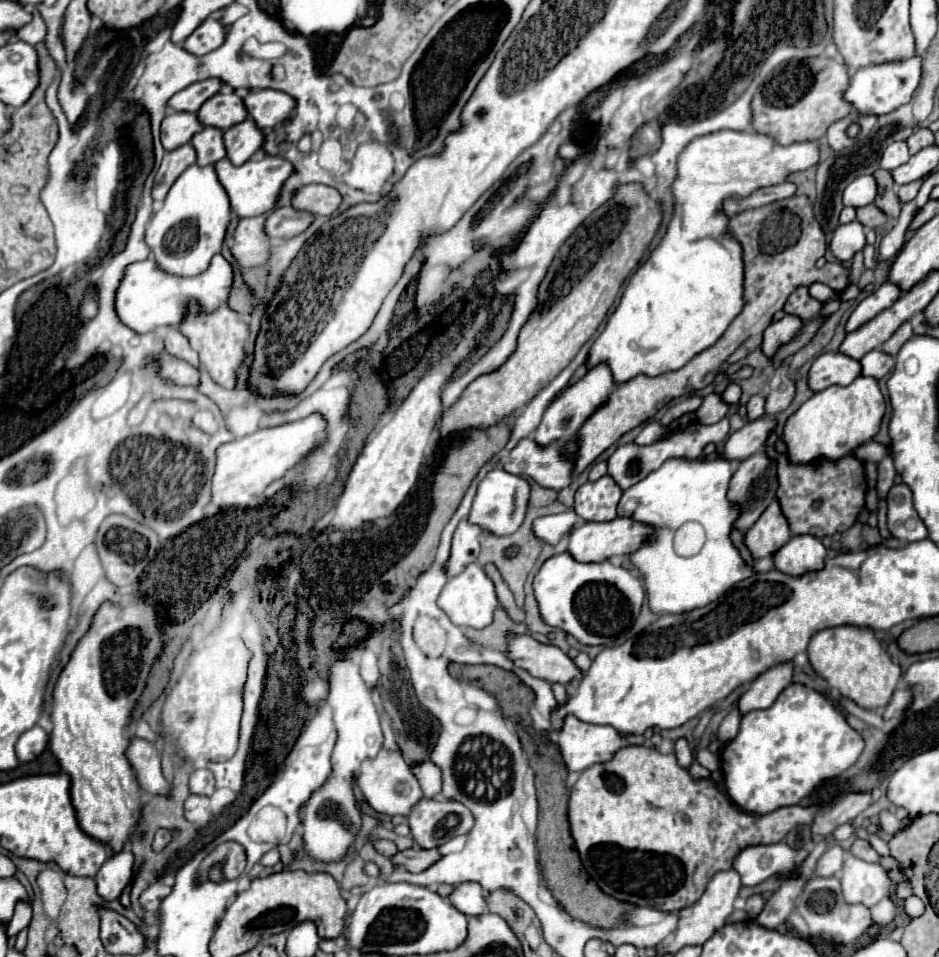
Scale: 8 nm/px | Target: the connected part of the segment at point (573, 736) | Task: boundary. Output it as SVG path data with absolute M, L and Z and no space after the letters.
M567 719L563 731L557 733L555 743L559 745L569 771L567 781L571 773L575 773L579 779L581 773L591 765L611 759L621 747L621 739L615 735L613 727L599 727L579 719Z

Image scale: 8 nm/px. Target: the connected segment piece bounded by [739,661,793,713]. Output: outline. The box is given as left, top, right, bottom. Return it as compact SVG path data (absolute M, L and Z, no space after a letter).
M785 661L775 667L769 667L753 681L751 689L739 699L739 711L747 713L753 709L771 707L779 691L783 691L791 683L791 673L793 673L793 661Z

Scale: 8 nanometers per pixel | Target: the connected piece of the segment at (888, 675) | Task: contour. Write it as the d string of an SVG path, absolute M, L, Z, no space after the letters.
M841 625L815 633L809 643L809 661L831 687L835 687L843 697L849 697L863 709L885 707L901 679L899 665L891 661L887 649L869 627Z

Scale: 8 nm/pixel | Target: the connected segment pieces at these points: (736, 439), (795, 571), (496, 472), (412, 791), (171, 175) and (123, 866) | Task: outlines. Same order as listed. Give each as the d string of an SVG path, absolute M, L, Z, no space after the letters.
M767 415L745 423L745 427L735 431L733 435L729 435L727 443L719 449L721 457L725 457L729 461L747 459L747 455L753 455L755 451L759 451L765 445L765 441L775 431L775 427L777 427L775 417L767 417Z
M799 535L791 537L783 547L779 547L773 555L773 567L781 573L791 577L801 577L809 571L823 569L827 549L825 545L813 535Z
M495 467L479 483L469 519L471 523L479 523L483 529L489 529L493 535L511 535L521 527L527 513L527 505L529 505L529 483L519 475Z
M385 747L375 755L375 759L367 759L367 761L361 763L357 785L363 791L367 803L375 811L391 815L391 817L395 817L395 815L407 815L407 811L411 811L411 807L423 797L419 781L411 773L411 769L405 763L405 759L401 757L401 751L389 751Z
M191 143L187 145L181 145L173 151L167 151L165 157L163 157L163 163L157 171L157 177L155 177L155 187L153 187L153 199L155 201L163 201L165 195L169 193L171 185L177 181L177 177L197 161L197 153L193 149Z
M129 847L109 855L109 859L103 863L99 873L95 875L97 891L105 901L117 899L121 895L121 891L125 889L125 885L133 875L133 865L135 865L135 855Z

